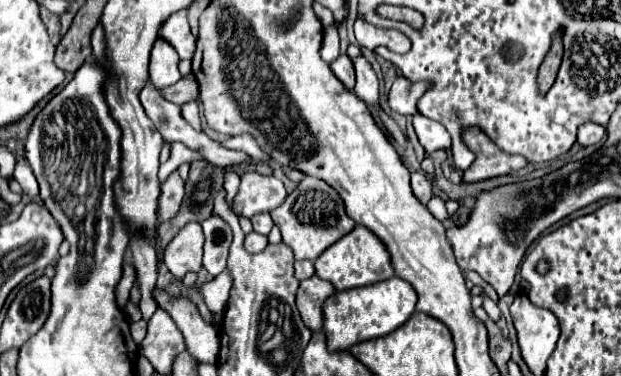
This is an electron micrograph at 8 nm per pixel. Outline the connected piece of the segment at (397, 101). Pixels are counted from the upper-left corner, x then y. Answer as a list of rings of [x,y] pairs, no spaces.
[[[397,77],[389,91],[389,107],[401,115],[417,113],[417,99],[430,87],[428,81],[409,83],[405,77]]]

